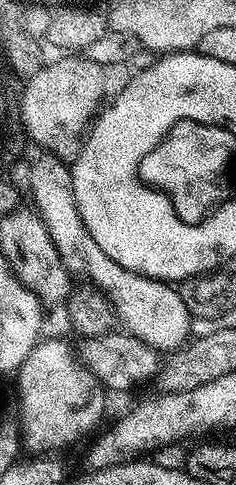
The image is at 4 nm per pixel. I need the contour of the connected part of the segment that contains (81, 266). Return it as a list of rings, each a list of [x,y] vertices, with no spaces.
[[[52,152],[39,154],[39,157],[31,160],[29,186],[31,187],[30,199],[35,199],[33,207],[45,222],[49,230],[49,238],[53,238],[53,246],[57,246],[57,254],[61,254],[61,262],[72,277],[96,284],[113,302],[115,315],[121,321],[122,327],[130,335],[136,336],[146,347],[147,344],[151,348],[167,348],[166,350],[180,347],[188,339],[192,315],[183,299],[179,297],[178,287],[161,280],[153,280],[150,276],[142,276],[140,272],[131,272],[128,268],[122,268],[117,262],[113,262],[113,258],[109,258],[109,254],[105,254],[105,250],[101,250],[101,246],[97,246],[97,242],[93,242],[93,234],[89,234],[73,194],[71,164],[57,158]]]

